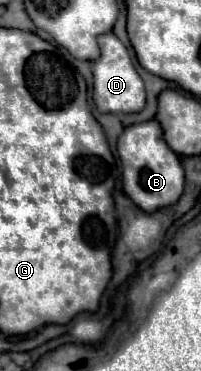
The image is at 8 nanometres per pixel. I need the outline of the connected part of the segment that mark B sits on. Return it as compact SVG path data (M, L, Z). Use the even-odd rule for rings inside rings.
M157 120L127 126L117 140L117 152L123 162L123 190L139 208L153 212L171 206L181 198L185 182L181 158L167 146L161 124Z

